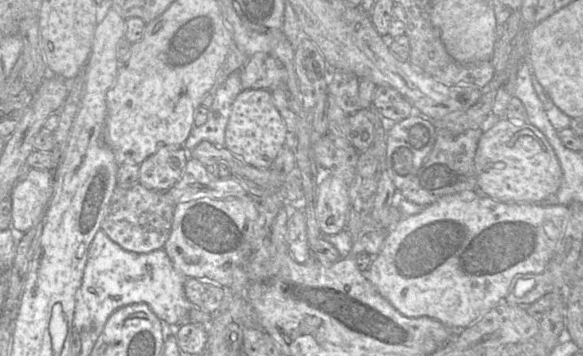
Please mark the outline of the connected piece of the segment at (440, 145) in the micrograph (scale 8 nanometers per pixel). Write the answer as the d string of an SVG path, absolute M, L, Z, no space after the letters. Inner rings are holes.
M446 128L436 129L436 140L431 152L419 171L400 190L404 199L427 206L445 195L478 191L474 157L483 132L481 128L468 129L462 133L454 133Z

